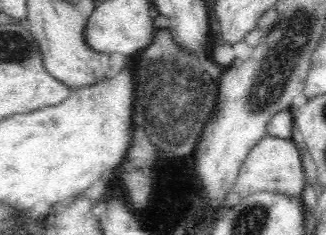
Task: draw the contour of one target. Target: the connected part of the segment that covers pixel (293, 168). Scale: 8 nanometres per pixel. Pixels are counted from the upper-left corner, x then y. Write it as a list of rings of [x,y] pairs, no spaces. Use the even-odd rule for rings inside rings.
[[[291,109],[277,112],[268,121],[266,126],[267,134],[250,150],[237,174],[233,190],[238,193],[240,198],[258,191],[282,193],[294,198],[302,196],[305,174],[300,150],[291,138],[293,125],[294,120]]]

